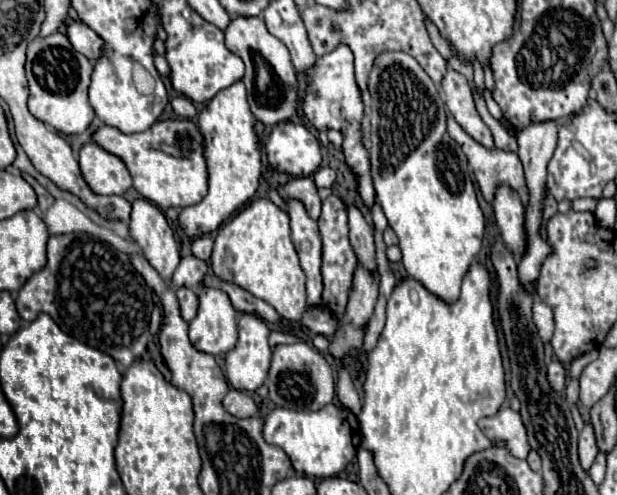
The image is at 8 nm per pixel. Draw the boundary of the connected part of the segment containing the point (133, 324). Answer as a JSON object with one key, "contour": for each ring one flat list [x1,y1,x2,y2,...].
{"contour":[[90,233,50,235,46,267,36,271,16,295,16,311,24,321,34,321,44,311,64,333,110,355,124,367,146,351,152,309,154,293,130,265,128,255]]}

